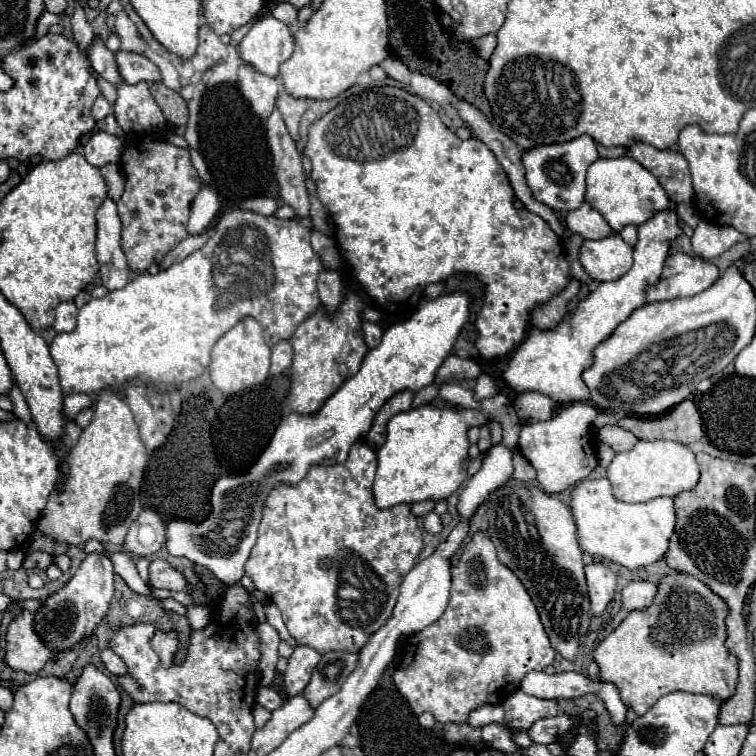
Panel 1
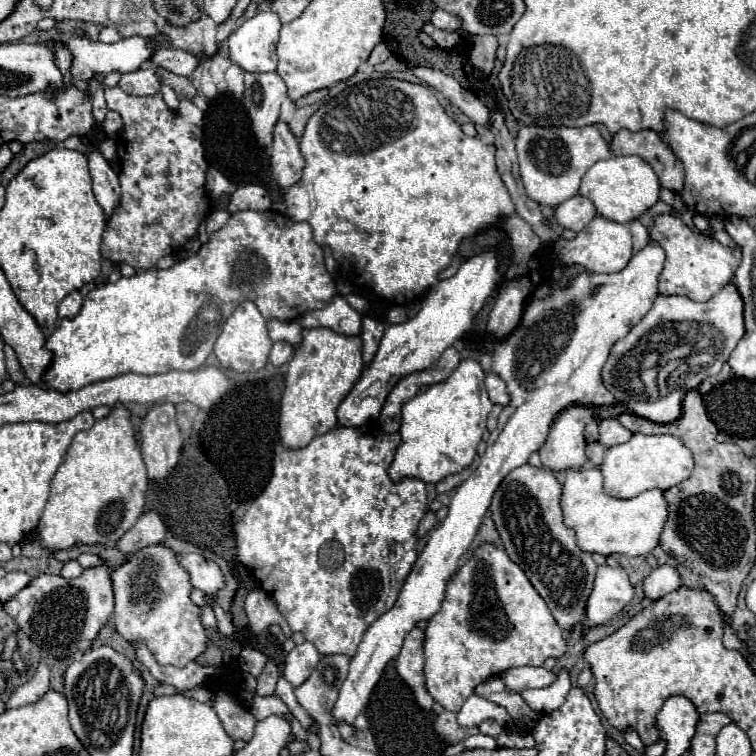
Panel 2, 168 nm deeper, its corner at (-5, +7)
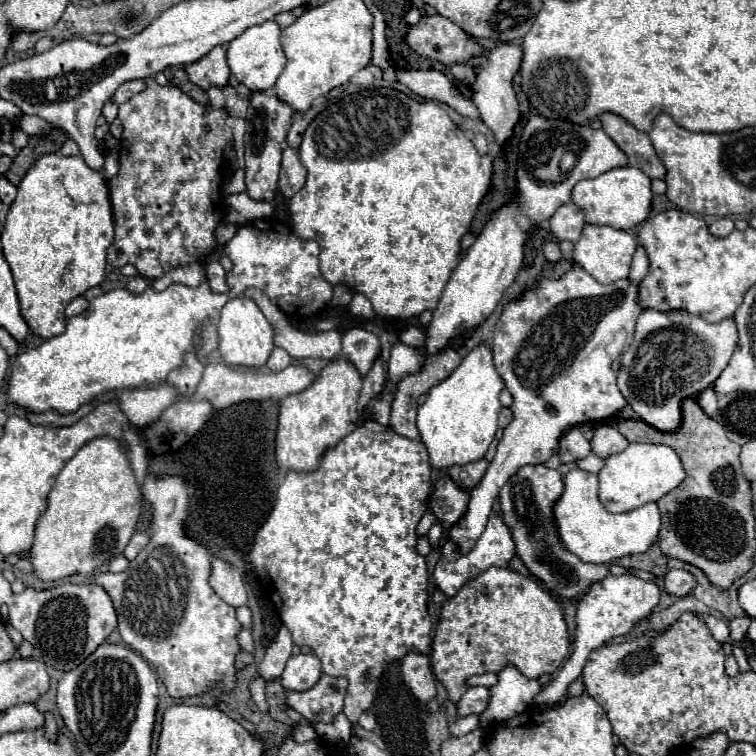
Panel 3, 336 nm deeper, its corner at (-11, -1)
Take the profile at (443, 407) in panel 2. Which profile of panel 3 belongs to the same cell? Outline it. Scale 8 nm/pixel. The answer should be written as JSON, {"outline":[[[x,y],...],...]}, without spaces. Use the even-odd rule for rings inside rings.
{"outline":[[[486,345],[470,351],[448,379],[430,389],[428,399],[418,407],[416,425],[430,453],[432,469],[442,471],[452,465],[466,465],[486,455],[498,429],[498,413],[502,409],[498,395],[502,389],[504,383],[494,369],[492,353]]]}

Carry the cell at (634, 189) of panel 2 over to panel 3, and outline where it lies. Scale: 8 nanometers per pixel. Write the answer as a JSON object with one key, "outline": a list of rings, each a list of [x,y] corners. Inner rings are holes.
{"outline":[[[636,167],[610,169],[594,179],[580,181],[572,191],[572,201],[584,211],[586,223],[610,225],[614,229],[632,229],[640,225],[652,207],[652,189],[650,177]]]}

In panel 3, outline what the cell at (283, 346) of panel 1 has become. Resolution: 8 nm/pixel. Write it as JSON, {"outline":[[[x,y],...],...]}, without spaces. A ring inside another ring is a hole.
{"outline":[[[274,349],[272,351],[272,355],[270,355],[270,359],[268,359],[268,363],[266,363],[272,371],[284,371],[286,367],[290,367],[292,365],[292,357],[284,351],[284,349]]]}

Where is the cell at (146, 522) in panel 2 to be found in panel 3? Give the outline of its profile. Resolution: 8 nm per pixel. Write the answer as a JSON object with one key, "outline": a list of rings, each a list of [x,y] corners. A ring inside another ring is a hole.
{"outline":[[[134,533],[134,537],[130,539],[130,543],[126,545],[126,549],[124,549],[124,557],[128,559],[128,561],[132,561],[146,545],[148,545],[148,541],[150,541],[150,535],[148,533]]]}

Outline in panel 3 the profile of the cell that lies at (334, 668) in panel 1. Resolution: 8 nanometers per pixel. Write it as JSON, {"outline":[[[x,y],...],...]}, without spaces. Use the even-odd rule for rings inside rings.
{"outline":[[[322,675],[312,689],[304,693],[290,691],[286,703],[308,721],[332,723],[344,711],[342,705],[346,689],[348,689],[348,679]]]}

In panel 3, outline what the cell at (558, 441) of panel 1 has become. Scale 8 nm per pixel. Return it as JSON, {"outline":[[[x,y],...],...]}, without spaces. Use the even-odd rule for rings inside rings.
{"outline":[[[572,427],[562,435],[560,445],[558,445],[558,455],[562,463],[576,463],[588,457],[590,453],[592,453],[592,447],[578,427]]]}

